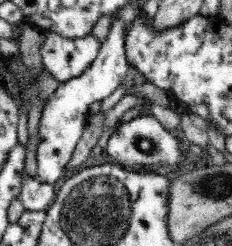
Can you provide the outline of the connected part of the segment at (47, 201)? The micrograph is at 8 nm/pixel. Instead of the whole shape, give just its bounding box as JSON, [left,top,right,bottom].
[18,174,57,211]

